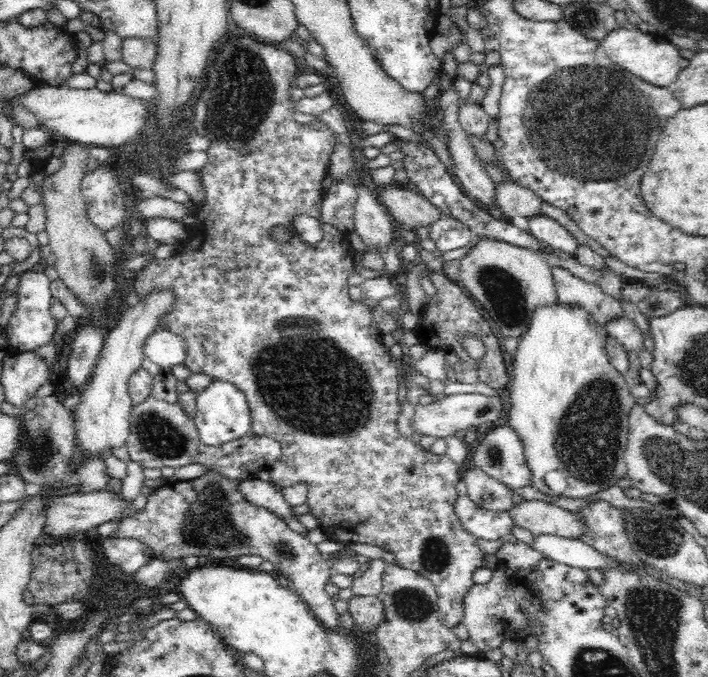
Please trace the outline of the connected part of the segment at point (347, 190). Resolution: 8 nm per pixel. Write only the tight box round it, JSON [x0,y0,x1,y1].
[321,180,357,234]

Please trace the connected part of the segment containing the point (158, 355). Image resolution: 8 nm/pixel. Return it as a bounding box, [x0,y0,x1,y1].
[144,329,188,369]

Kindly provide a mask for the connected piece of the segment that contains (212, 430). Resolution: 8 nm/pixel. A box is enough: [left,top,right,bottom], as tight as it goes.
[195,380,251,446]

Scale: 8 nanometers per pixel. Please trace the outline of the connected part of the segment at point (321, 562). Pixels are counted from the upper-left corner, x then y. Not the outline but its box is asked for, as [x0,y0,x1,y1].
[114,470,340,629]

